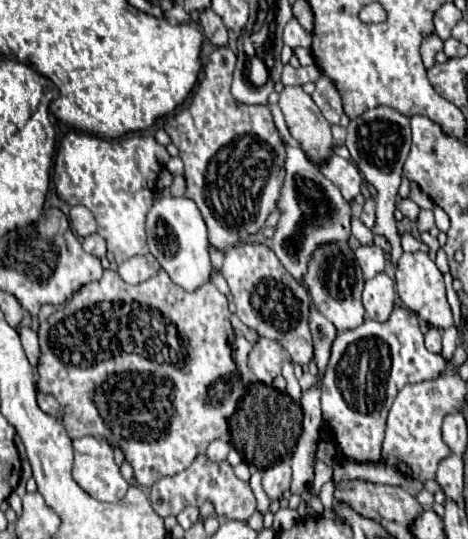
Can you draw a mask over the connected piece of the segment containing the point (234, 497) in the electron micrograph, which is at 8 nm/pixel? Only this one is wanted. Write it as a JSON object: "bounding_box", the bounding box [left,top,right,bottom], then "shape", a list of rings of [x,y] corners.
{"bounding_box":[151,454,255,522],"shape":[[[199,454],[187,470],[175,474],[175,476],[161,478],[151,488],[151,504],[153,504],[155,512],[163,518],[171,516],[171,514],[177,516],[183,508],[201,506],[203,502],[213,502],[215,514],[225,520],[247,522],[251,518],[251,514],[255,512],[255,496],[249,488],[249,482],[239,480],[227,460],[221,464],[215,464],[205,454]]]}

